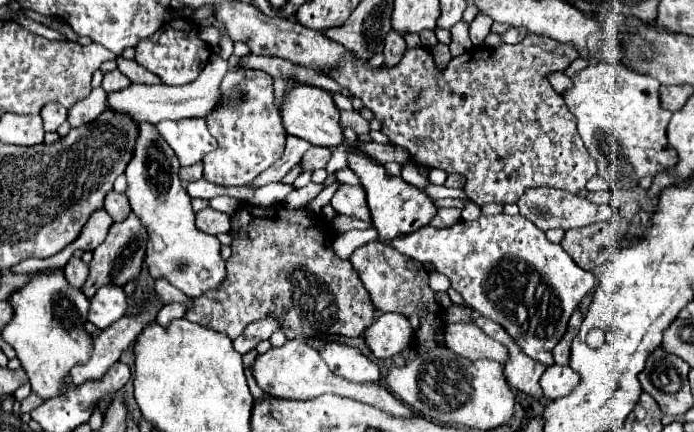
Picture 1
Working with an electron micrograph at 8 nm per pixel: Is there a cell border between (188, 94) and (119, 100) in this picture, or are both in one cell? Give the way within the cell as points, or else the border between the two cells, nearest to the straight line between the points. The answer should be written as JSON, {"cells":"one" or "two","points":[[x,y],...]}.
{"cells":"one","points":[[154,96]]}

